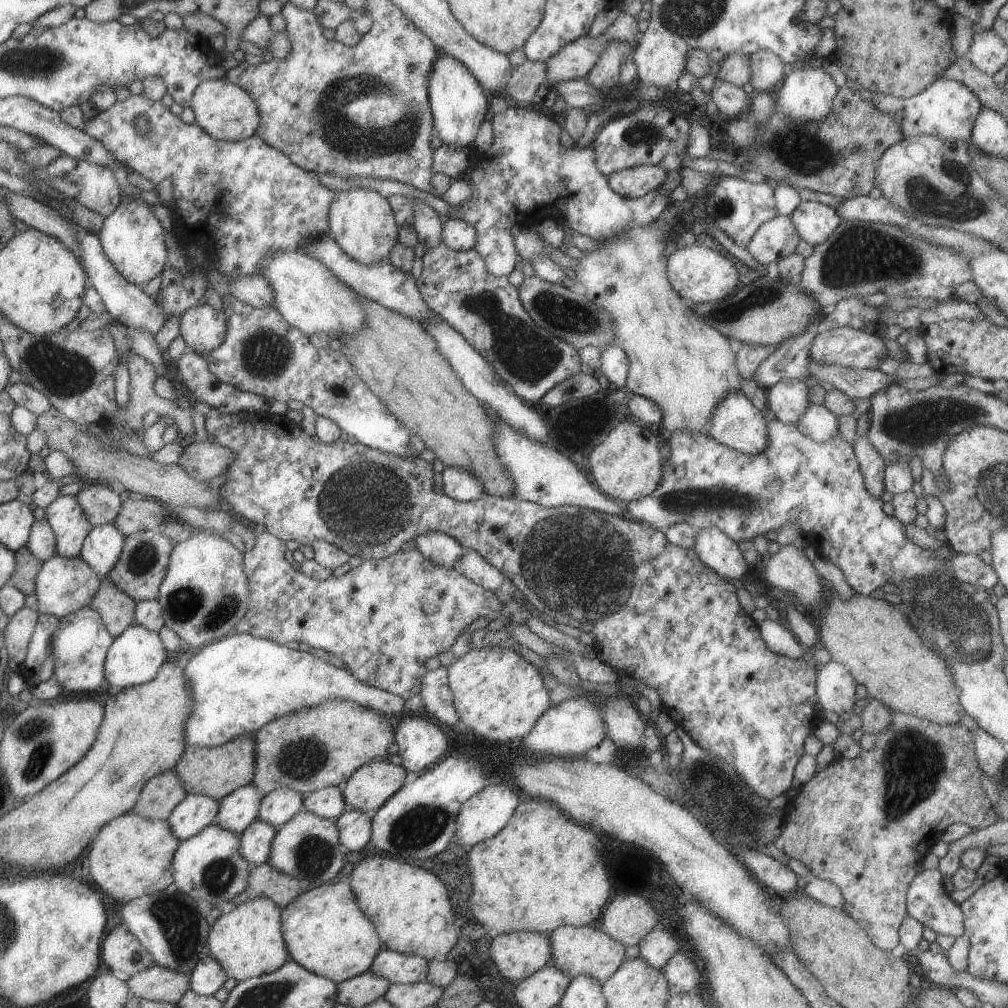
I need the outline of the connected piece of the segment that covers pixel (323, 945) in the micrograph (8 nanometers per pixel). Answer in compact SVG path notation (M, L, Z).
M345 876L339 882L325 882L307 892L303 890L281 910L281 934L289 950L289 958L303 966L303 970L323 976L335 984L371 970L375 956L383 948L375 926L363 910L359 910L349 880L351 878Z

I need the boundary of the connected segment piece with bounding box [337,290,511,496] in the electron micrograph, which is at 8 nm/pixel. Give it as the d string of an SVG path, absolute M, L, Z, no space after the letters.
M351 290L351 294L359 304L363 322L351 334L341 332L337 342L341 344L339 352L347 358L359 380L413 436L423 440L423 446L443 462L443 468L461 466L471 470L481 480L485 494L511 494L511 478L499 466L489 440L489 416L485 416L481 404L461 386L423 328L409 316L389 310L359 292Z

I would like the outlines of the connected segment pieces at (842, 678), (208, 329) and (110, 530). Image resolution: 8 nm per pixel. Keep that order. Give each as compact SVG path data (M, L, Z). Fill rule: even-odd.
M827 662L825 666L817 668L815 674L815 698L821 712L841 712L851 714L851 706L855 700L857 684L853 682L851 674L837 662Z
M197 304L187 308L179 320L179 336L189 350L199 356L217 348L227 334L227 318L223 310L215 310L209 304Z
M115 524L95 526L83 540L79 560L85 562L97 578L107 578L107 574L115 568L121 552L123 552L125 536L115 528Z

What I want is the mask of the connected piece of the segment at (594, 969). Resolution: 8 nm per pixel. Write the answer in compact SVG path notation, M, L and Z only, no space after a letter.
M585 924L577 928L559 926L555 932L551 932L549 942L553 950L551 964L555 968L569 974L569 978L591 976L591 978L597 978L601 984L607 982L607 978L611 978L611 974L615 974L615 970L625 962L625 952L627 952L627 948L621 942L607 936L603 930L597 930L593 924Z

